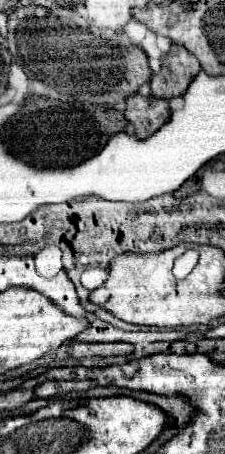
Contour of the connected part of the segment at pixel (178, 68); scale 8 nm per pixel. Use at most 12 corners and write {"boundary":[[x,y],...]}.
{"boundary":[[172,44],[160,72],[152,96],[182,96],[200,70],[184,46]]}

